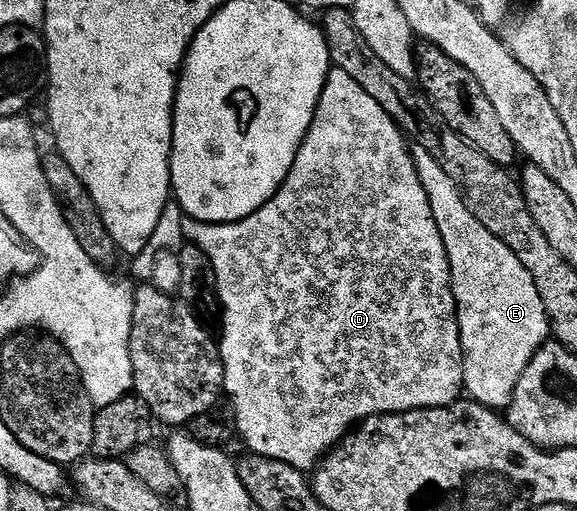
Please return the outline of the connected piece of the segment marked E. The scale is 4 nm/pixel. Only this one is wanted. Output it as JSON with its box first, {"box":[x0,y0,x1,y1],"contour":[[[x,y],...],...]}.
{"box":[411,145,550,409],"contour":[[[419,145],[411,148],[422,187],[430,197],[430,207],[434,209],[434,221],[438,221],[438,229],[442,233],[442,241],[446,245],[446,253],[452,270],[452,292],[456,302],[456,316],[460,325],[462,337],[462,351],[464,353],[464,391],[475,402],[493,409],[507,408],[514,389],[522,377],[522,373],[530,365],[530,361],[540,352],[540,346],[549,342],[550,324],[546,305],[542,305],[542,297],[538,297],[538,285],[534,285],[534,277],[518,261],[516,254],[507,247],[466,205],[462,193],[450,181],[446,169],[426,153],[426,149]]]}

